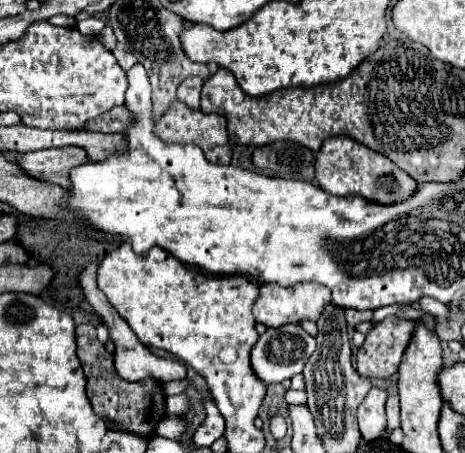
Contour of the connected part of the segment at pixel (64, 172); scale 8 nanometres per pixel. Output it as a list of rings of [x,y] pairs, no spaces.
[[[60,147],[60,149],[44,149],[34,153],[18,155],[18,165],[32,177],[48,183],[56,183],[60,187],[72,187],[70,171],[74,167],[86,165],[88,153],[82,147]]]

